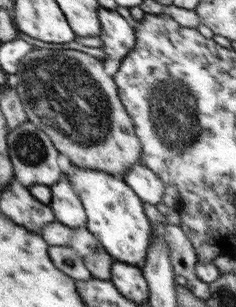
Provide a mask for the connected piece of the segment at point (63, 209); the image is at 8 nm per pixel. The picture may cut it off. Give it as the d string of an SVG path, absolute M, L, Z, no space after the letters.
M66 174L50 188L52 200L48 206L53 210L55 219L70 228L85 226L87 221L85 208Z

